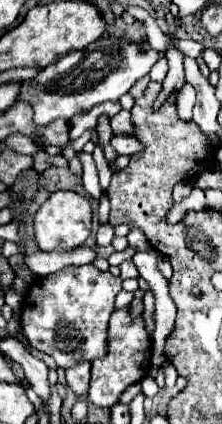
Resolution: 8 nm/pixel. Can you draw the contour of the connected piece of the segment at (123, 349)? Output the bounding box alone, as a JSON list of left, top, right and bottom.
[88,305,152,407]

